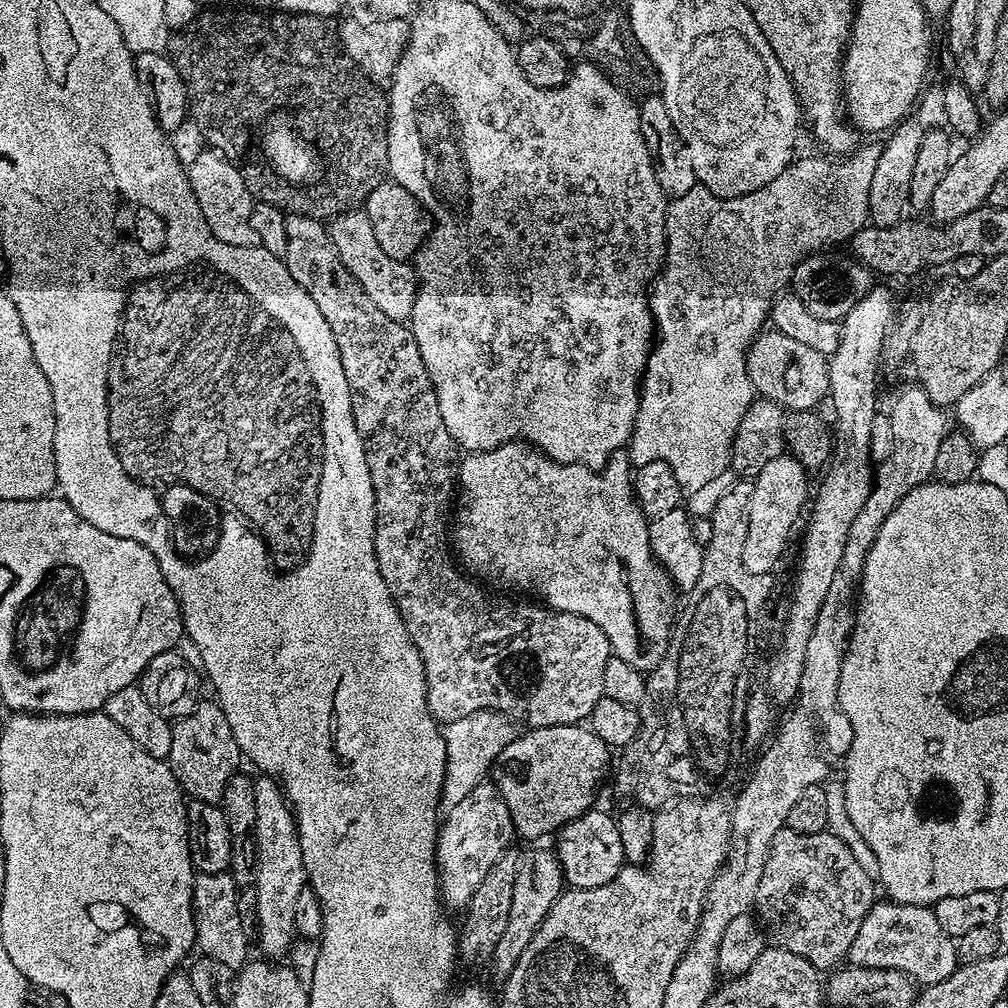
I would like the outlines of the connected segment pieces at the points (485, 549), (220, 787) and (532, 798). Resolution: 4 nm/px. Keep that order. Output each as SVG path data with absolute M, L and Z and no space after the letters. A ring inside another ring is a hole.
M524 442L503 444L494 450L485 452L473 452L465 455L458 464L458 503L454 508L456 524L454 520L450 528L450 540L454 545L454 552L459 563L477 581L489 580L492 584L513 588L516 592L529 592L532 595L529 597L539 598L547 607L555 608L557 612L569 612L578 614L582 618L590 618L590 622L594 622L594 626L598 626L598 630L602 630L602 634L606 634L612 647L612 655L622 658L622 662L630 662L630 666L647 674L660 665L662 658L668 652L668 646L672 643L674 617L677 612L676 600L672 597L672 592L674 593L672 577L652 557L650 538L648 537L649 519L641 510L640 503L636 501L636 493L632 490L633 472L633 465L628 459L627 451L624 450L614 453L609 458L608 465L599 470L588 468L584 464L559 464Z
M208 700L202 701L193 712L186 713L180 721L172 724L167 761L172 765L180 787L191 799L220 804L224 799L226 782L237 775L239 768L236 767L242 764L242 757L238 742L234 742L234 734L230 734L226 714L222 714L219 704Z
M580 724L528 728L521 731L516 739L510 742L510 746L506 746L502 754L498 754L490 773L491 783L495 784L498 794L510 810L515 835L536 840L547 832L555 833L583 812L589 811L595 805L592 803L596 800L600 779L608 768L608 755L610 749L602 742L602 738L592 733L591 728Z

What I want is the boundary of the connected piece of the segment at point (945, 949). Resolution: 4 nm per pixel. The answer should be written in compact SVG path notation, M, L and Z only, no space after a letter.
M878 900L867 912L847 959L853 967L902 970L920 986L948 978L960 964L955 939L939 925L935 909L889 900Z

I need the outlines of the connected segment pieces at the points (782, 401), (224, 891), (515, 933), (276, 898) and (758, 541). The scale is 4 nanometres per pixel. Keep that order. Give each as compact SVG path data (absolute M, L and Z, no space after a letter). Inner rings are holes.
M764 330L748 350L748 377L753 389L763 399L785 410L810 412L819 409L820 404L829 399L829 361L829 357L823 356L818 350L802 342L794 342L794 338L786 338L786 334Z
M231 871L218 874L201 872L197 875L192 887L192 913L196 927L195 947L199 955L214 958L214 962L222 962L222 966L230 966L234 970L243 968L250 956L250 932L242 926L242 918L238 914L238 886Z
M540 848L537 852L523 853L520 865L514 874L514 896L510 898L510 914L506 918L506 930L502 930L502 938L494 946L490 957L492 976L497 982L503 982L518 966L518 958L522 958L522 950L530 946L530 938L538 930L538 926L546 918L554 901L565 891L564 875L560 863L556 860L555 851Z
M260 774L254 780L254 814L256 815L256 926L260 932L260 948L265 957L284 958L297 935L295 910L298 894L306 884L302 846L296 829L292 806L284 794L279 779Z
M791 454L770 458L752 480L754 494L750 498L750 530L746 534L746 547L742 550L742 564L750 574L767 576L775 573L776 563L800 520L800 511L803 508L805 511L809 503L808 480L809 472Z

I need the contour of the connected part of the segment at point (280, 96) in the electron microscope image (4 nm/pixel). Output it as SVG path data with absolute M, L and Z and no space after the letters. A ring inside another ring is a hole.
M251 10L252 12L206 12L201 11L199 15L196 15L188 25L179 29L169 39L167 51L172 57L174 66L178 70L178 74L182 74L182 82L186 86L186 94L188 95L188 110L190 113L190 119L194 122L198 122L198 130L202 130L204 135L204 143L209 149L215 150L223 154L223 156L232 163L236 169L242 174L242 178L246 182L246 186L252 191L253 197L259 203L269 204L275 208L280 208L285 214L291 214L294 216L305 216L306 218L314 218L321 222L331 221L333 218L340 216L344 212L357 211L367 200L370 193L378 187L379 184L385 183L388 176L388 101L385 93L381 91L377 85L373 84L367 76L361 72L360 67L344 53L344 49L340 47L340 42L335 31L332 32L327 28L325 21L318 16L308 16L305 12L276 12L274 18L271 20L271 15L265 14L260 10Z

